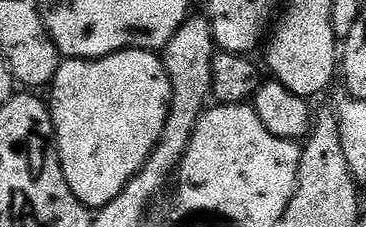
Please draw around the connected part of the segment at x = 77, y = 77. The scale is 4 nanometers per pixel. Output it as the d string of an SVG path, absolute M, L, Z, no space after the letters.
M123 49L109 57L64 59L50 86L52 126L56 128L55 146L70 191L90 211L106 207L126 187L126 183L144 166L160 141L172 98L170 79L163 60L146 49Z

